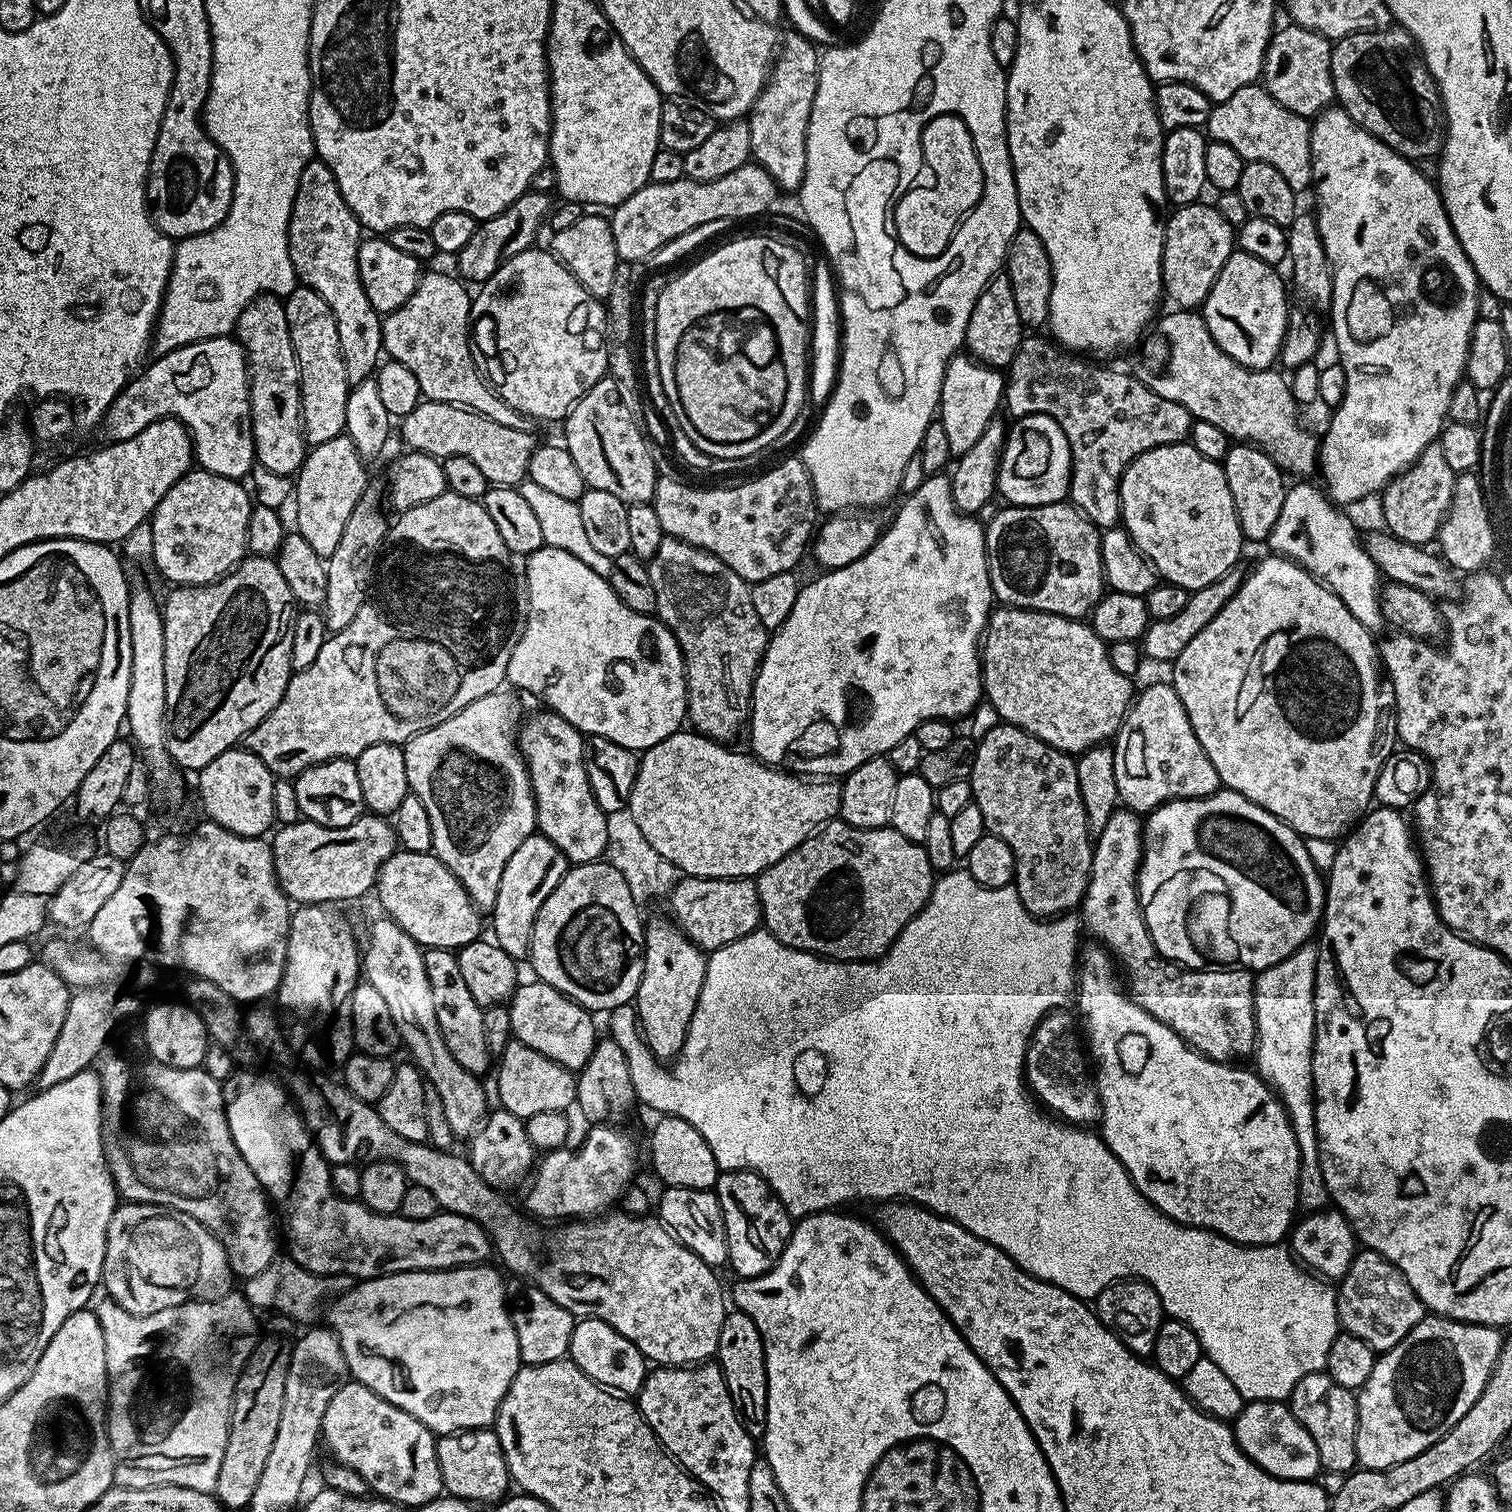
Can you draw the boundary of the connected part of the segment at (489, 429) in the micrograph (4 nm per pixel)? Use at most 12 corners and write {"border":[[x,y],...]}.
{"border":[[421,399],[399,421],[414,452],[470,458],[489,485],[528,475],[538,440]]}

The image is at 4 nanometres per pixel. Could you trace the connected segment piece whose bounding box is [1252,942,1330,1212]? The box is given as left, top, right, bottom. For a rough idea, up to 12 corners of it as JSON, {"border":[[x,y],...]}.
{"border":[[1319,947],[1263,969],[1254,1068],[1288,1112],[1297,1203],[1330,1202],[1312,1044]]}

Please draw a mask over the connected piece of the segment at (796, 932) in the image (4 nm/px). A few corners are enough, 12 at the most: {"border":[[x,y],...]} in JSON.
{"border":[[829,820],[755,877],[763,927],[879,960],[934,870],[898,830]]}

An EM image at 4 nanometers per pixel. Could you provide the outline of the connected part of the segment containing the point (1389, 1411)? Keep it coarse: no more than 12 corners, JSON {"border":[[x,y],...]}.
{"border":[[1425,1315],[1356,1392],[1359,1467],[1434,1446],[1501,1329]]}

